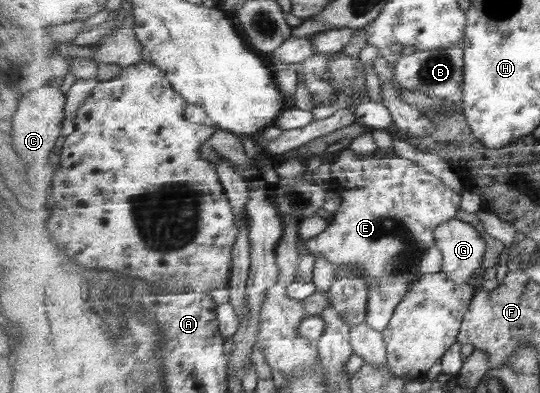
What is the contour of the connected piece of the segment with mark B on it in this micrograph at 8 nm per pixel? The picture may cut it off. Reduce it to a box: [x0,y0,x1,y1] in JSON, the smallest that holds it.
[394,41,465,102]

